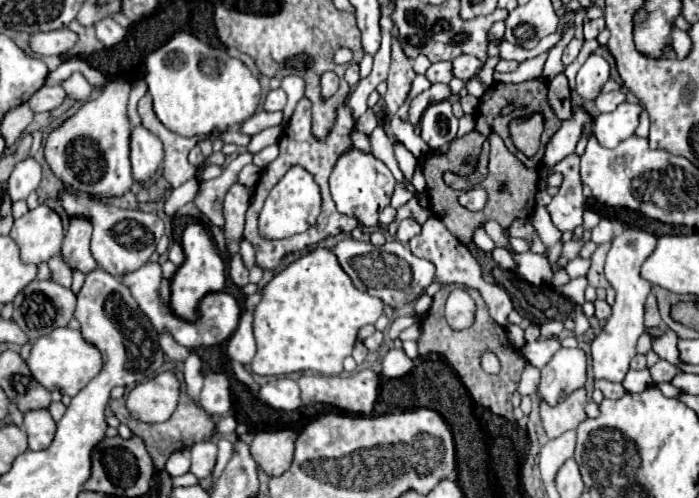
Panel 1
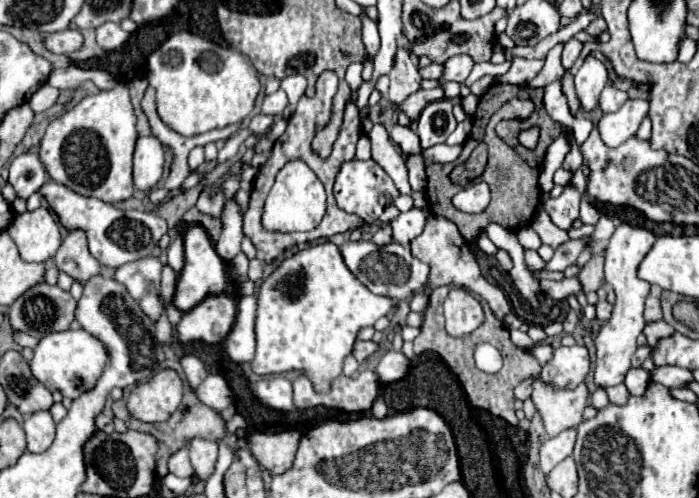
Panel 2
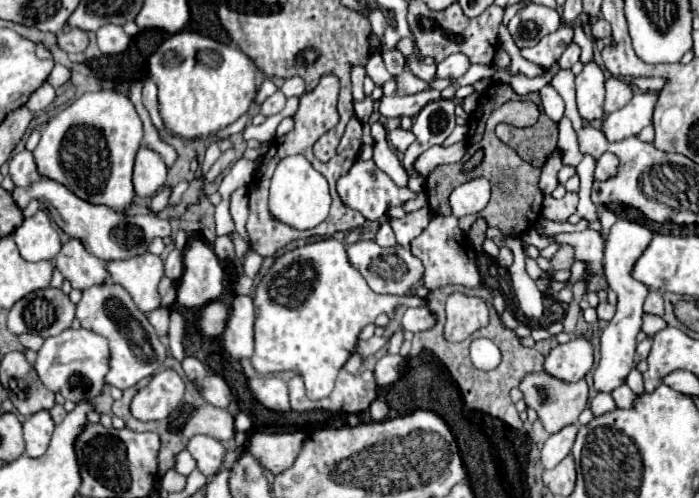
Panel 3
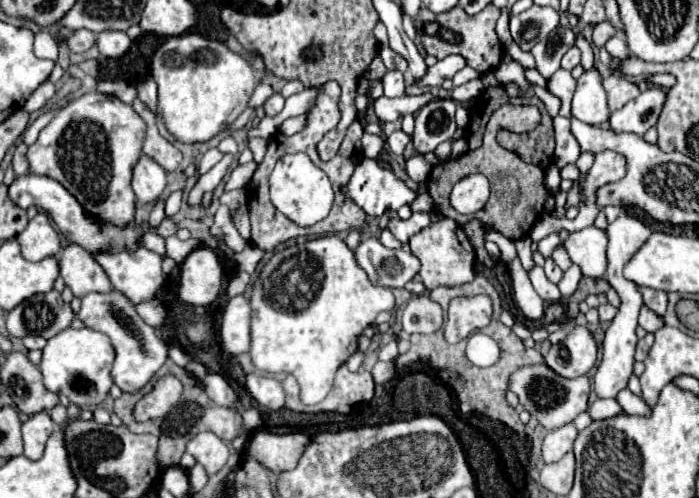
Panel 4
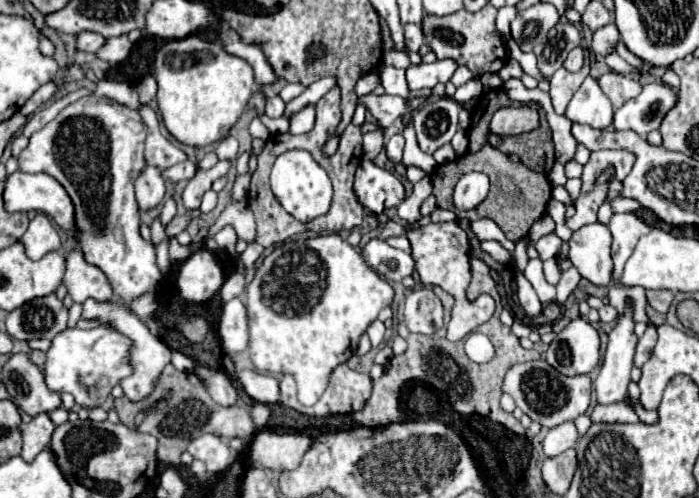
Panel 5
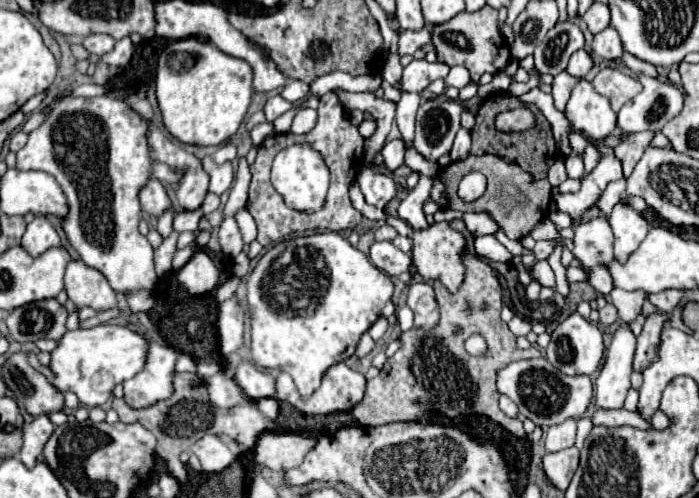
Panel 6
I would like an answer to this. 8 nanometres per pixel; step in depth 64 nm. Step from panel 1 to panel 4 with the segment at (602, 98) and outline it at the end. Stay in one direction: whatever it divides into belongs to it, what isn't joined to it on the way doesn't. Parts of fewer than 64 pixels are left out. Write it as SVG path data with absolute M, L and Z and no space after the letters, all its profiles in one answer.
M612 74L612 76L608 76L604 80L604 88L606 88L606 94L608 94L610 112L622 108L628 100L632 100L632 98L636 98L640 94L640 90L638 90L638 86L634 82L630 82L624 76L616 76L616 74Z

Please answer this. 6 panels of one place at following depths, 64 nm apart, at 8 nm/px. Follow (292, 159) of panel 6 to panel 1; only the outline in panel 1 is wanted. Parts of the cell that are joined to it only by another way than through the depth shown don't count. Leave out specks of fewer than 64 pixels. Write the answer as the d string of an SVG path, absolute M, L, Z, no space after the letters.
M294 166L288 170L284 178L274 186L262 212L258 218L258 228L260 236L268 240L280 240L280 238L290 238L294 234L306 232L308 226L312 226L320 214L320 188L312 180L312 176L302 170L300 166Z

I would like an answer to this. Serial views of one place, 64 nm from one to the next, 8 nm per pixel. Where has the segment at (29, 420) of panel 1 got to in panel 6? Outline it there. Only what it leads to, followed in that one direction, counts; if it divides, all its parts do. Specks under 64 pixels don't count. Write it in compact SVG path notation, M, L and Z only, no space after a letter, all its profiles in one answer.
M36 416L30 424L24 426L24 446L18 456L26 468L32 468L36 464L52 432L54 432L54 424L50 422L48 416Z

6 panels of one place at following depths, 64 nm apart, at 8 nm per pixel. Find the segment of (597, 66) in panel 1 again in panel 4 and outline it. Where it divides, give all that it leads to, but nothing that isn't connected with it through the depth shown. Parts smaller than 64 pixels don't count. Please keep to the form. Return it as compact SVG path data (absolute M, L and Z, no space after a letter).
M596 68L586 70L578 78L576 94L572 100L572 114L588 124L602 124L608 120L610 110L606 106L606 92L602 86L602 76Z

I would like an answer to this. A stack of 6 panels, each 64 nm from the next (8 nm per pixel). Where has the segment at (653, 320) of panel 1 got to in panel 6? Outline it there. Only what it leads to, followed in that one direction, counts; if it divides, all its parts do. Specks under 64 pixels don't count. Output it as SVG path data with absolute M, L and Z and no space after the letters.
M662 290L660 294L650 294L648 300L660 310L660 312L672 312L678 304L680 304L680 298L682 298L682 290Z

